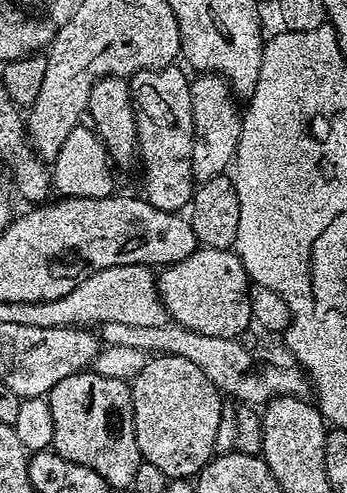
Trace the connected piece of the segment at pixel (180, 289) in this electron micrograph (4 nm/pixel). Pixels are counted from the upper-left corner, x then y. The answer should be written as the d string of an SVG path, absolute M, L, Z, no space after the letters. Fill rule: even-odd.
M197 246L186 261L171 263L159 272L158 286L160 300L171 322L179 323L187 331L235 339L243 336L248 326L253 326L252 302L248 296L250 280L235 250Z

